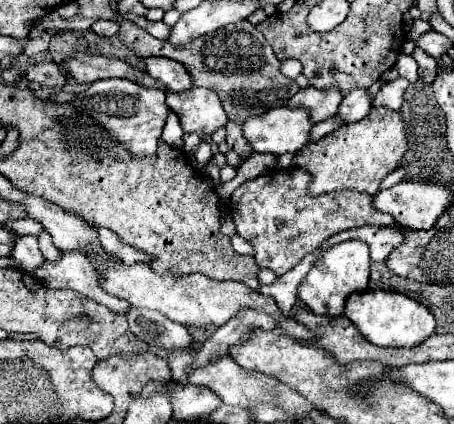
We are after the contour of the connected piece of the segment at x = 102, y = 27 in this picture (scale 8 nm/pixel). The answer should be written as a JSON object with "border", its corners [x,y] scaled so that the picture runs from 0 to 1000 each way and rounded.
{"border":[[[211,47],[203,57],[203,75],[216,85],[251,85],[260,75],[260,57],[242,47]]]}

